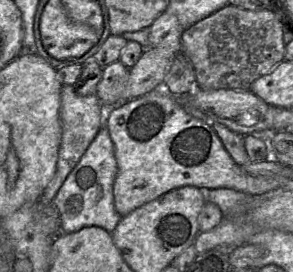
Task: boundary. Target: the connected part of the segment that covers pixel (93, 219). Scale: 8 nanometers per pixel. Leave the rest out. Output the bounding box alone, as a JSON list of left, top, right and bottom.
[53,125,122,233]

